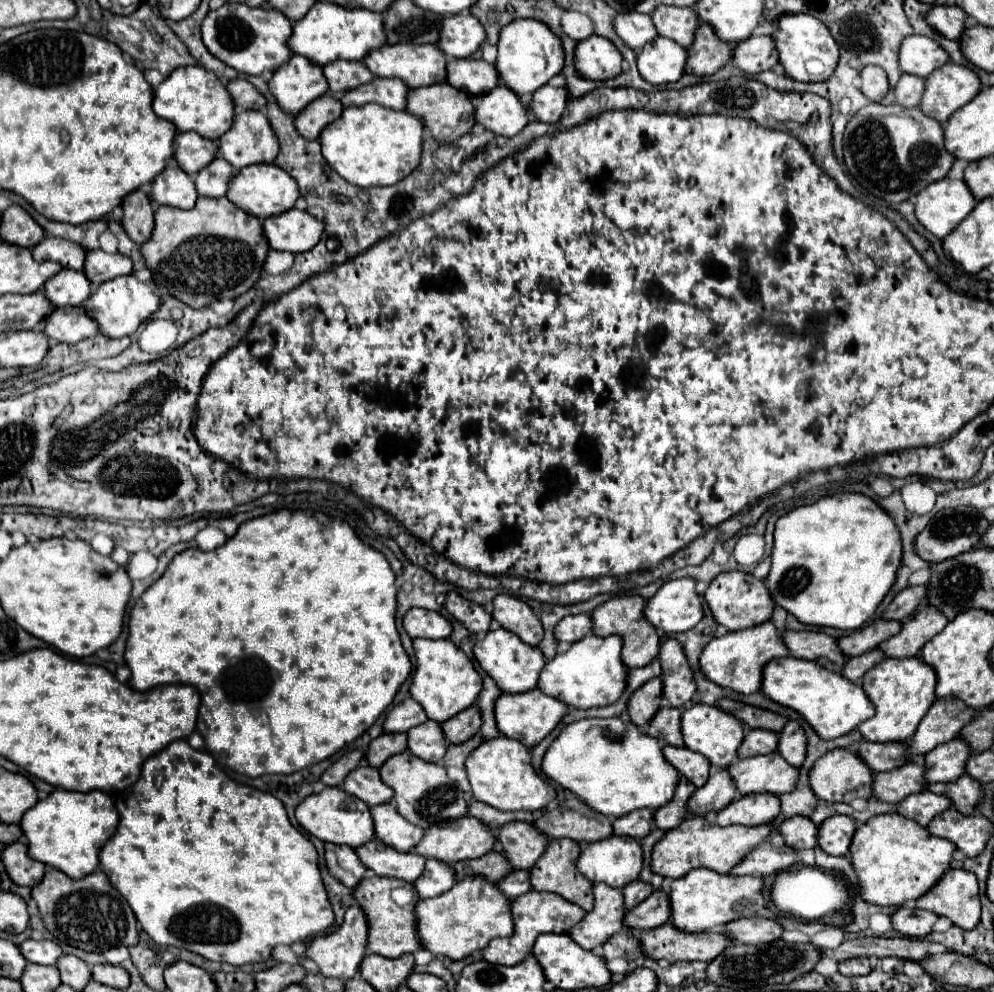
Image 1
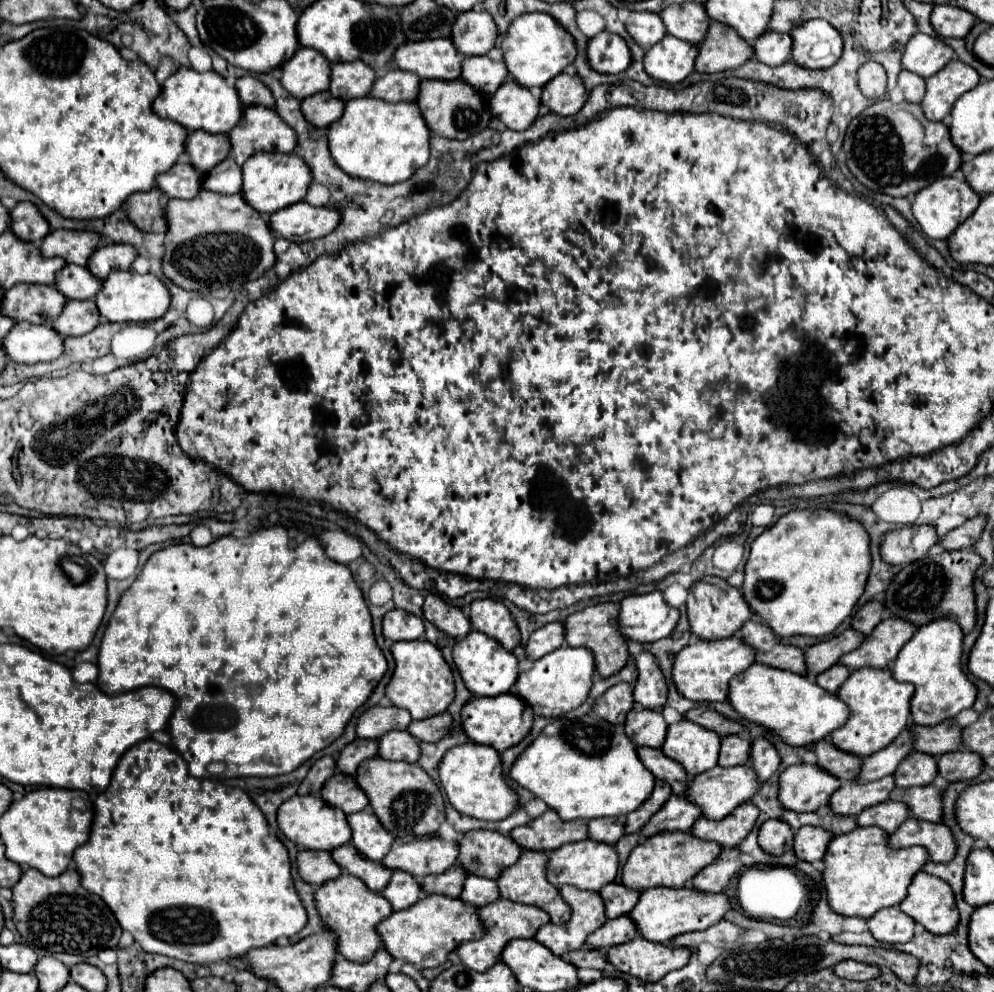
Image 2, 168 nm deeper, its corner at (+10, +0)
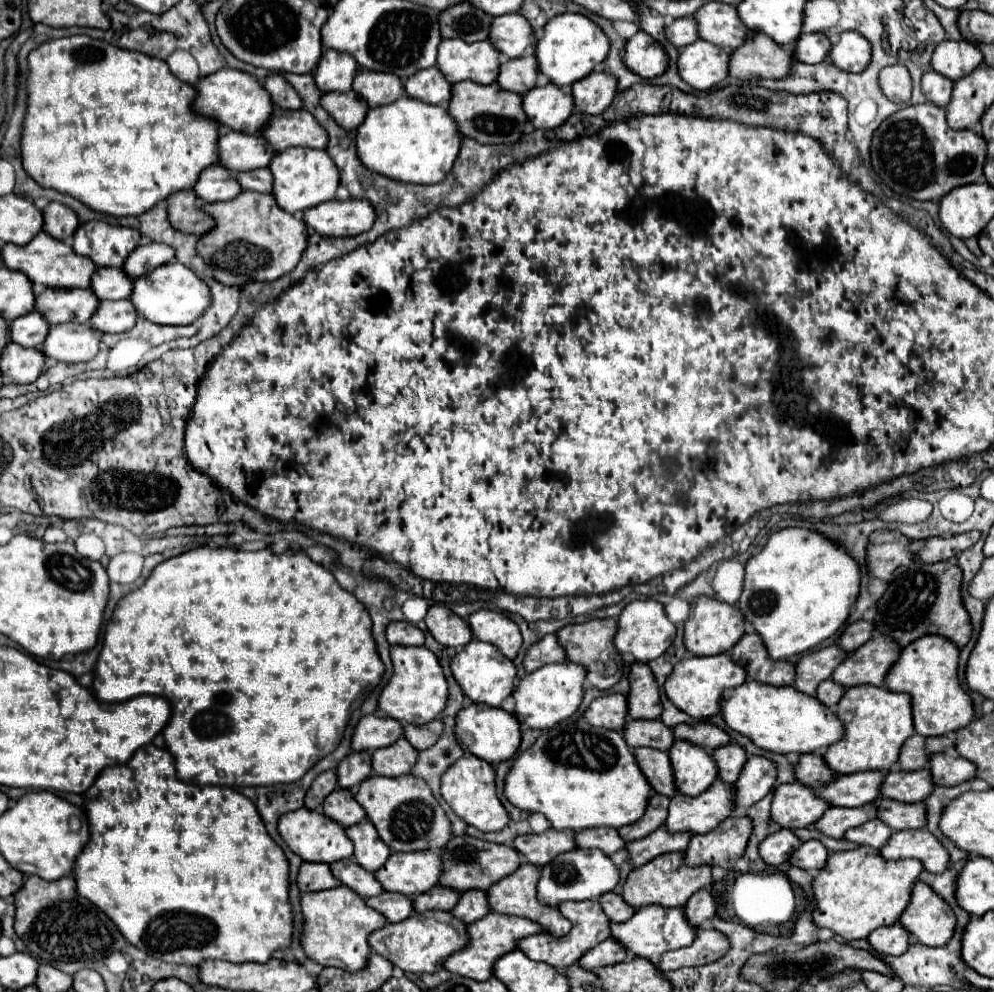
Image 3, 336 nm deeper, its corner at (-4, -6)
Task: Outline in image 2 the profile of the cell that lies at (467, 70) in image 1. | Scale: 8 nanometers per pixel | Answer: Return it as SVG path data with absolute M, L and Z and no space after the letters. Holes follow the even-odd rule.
M468 56L462 60L460 78L484 96L492 96L506 76L504 62L492 62L488 56Z

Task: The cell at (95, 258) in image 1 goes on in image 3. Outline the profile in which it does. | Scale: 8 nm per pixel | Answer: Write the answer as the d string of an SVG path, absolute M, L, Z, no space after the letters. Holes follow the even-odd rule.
M146 242L138 246L128 260L124 262L124 270L128 272L130 278L140 278L142 274L148 274L156 266L168 264L174 260L174 248L158 242Z

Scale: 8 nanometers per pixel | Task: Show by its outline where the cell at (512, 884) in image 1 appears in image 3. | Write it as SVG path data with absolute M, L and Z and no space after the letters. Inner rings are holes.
M482 890L462 892L460 894L460 900L452 908L454 918L462 920L464 924L476 922L478 918L486 916L488 912L490 912L490 908L488 908L488 900L486 900L486 892L482 892Z

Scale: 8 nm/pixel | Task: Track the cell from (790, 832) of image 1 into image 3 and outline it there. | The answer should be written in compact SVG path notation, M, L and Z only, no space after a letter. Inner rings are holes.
M776 830L768 834L758 846L758 854L768 866L778 866L790 858L790 854L800 846L800 840L790 830Z

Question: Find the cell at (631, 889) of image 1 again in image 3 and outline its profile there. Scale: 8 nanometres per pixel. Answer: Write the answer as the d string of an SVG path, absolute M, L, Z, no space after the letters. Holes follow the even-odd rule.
M614 892L602 894L598 898L598 902L600 902L600 906L602 906L602 910L604 910L604 914L608 916L610 922L626 922L634 914L634 908L628 906L624 902L624 898L614 894Z

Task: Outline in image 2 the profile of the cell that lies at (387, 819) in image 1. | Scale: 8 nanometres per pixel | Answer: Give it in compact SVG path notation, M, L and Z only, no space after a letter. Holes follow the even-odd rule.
M362 810L348 816L348 824L352 828L354 848L374 862L384 860L384 856L388 854L388 848L392 848L394 836L380 828L380 822L376 820L376 816L372 816L372 812Z

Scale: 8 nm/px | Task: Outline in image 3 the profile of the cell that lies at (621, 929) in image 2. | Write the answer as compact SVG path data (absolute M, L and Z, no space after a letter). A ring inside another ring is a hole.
M608 938L606 942L590 948L580 960L578 964L586 970L596 970L596 968L602 968L602 966L612 966L612 964L618 964L618 962L624 962L628 958L626 950L614 942L612 938Z

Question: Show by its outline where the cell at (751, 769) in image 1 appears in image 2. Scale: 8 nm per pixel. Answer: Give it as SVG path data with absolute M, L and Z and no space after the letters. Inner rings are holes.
M750 764L732 766L732 768L714 766L708 772L692 778L690 788L688 788L688 798L704 810L706 818L720 820L726 814L730 814L740 802L748 802L752 798L752 792L756 792L756 788L760 788L760 780L756 780L756 774L752 772Z

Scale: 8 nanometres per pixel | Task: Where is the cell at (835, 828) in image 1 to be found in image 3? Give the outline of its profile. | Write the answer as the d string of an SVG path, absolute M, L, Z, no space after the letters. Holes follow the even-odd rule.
M808 840L790 856L790 864L802 870L822 870L828 860L828 850L818 840Z

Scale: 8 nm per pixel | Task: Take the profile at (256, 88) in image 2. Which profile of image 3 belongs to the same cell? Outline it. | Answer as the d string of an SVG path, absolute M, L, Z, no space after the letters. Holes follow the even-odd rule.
M270 74L264 82L268 94L272 96L274 104L280 108L302 108L302 98L298 96L298 92L290 86L290 82L286 82L286 78L282 74Z

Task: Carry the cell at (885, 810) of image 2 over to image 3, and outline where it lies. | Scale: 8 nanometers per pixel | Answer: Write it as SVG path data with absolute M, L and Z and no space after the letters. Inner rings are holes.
M876 818L876 820L870 820L870 822L858 826L858 828L850 828L844 834L844 840L852 842L856 846L870 846L870 848L878 850L886 844L890 834L892 834L892 830Z

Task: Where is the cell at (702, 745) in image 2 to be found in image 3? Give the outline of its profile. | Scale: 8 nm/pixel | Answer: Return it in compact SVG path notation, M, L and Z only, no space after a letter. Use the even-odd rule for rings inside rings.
M674 742L668 750L668 756L678 794L698 796L718 776L718 768L710 750L702 750L690 742Z

